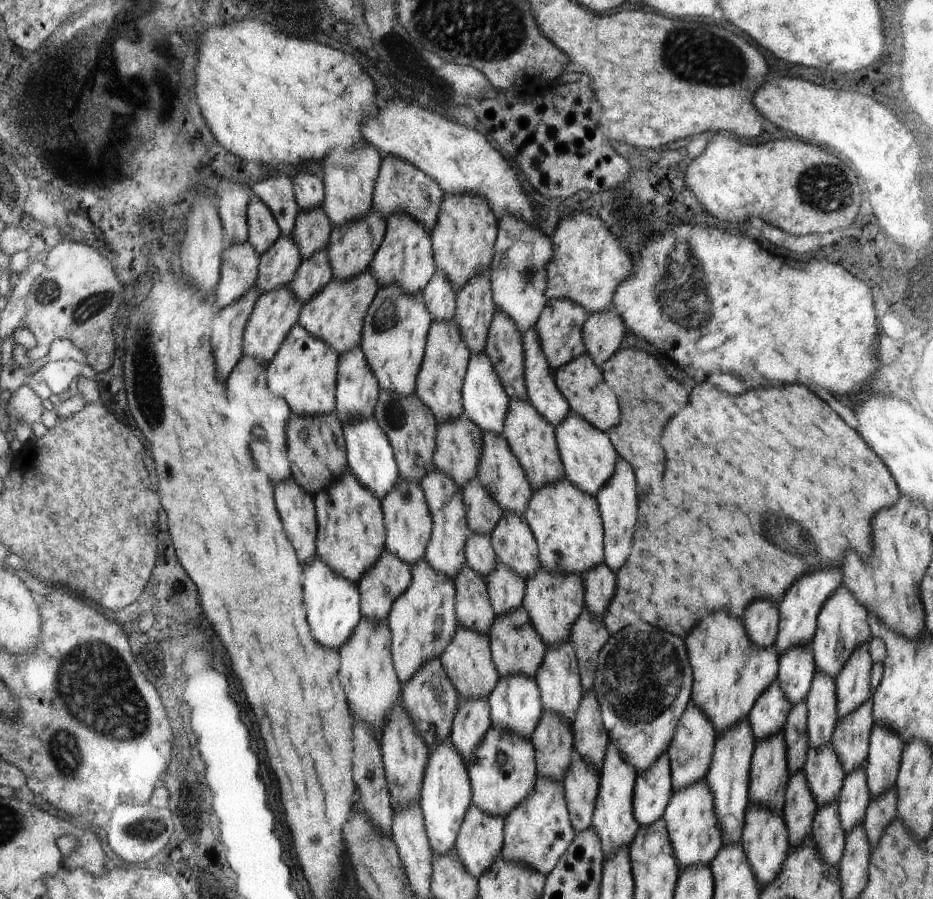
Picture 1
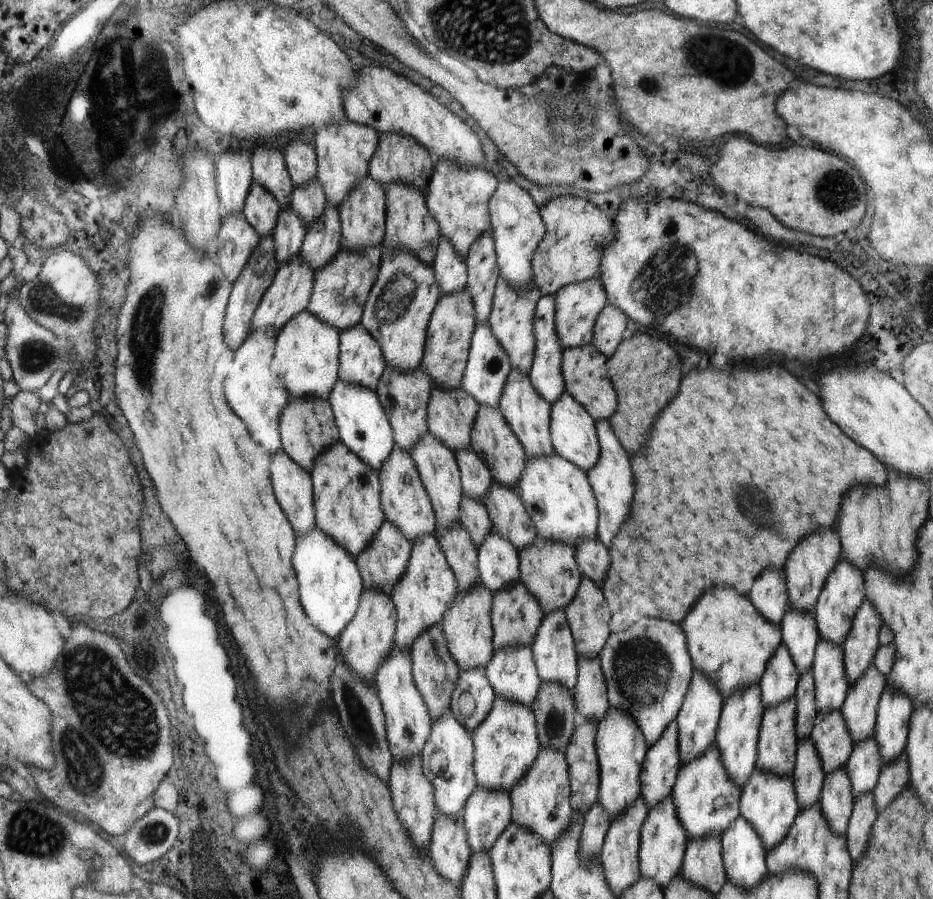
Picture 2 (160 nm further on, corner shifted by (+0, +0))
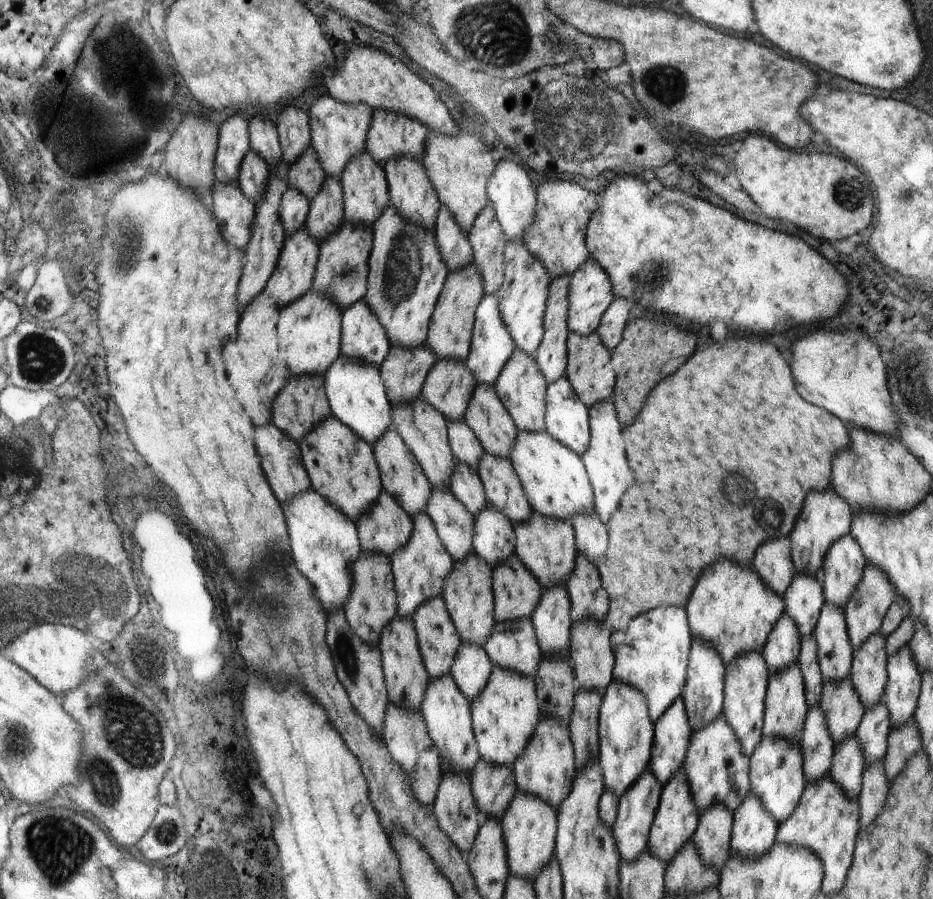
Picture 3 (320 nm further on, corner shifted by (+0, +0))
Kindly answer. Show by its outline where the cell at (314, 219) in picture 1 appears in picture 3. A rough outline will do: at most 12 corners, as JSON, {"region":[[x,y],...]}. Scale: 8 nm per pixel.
{"region":[[311,144],[289,164],[290,189],[315,199],[325,172]]}

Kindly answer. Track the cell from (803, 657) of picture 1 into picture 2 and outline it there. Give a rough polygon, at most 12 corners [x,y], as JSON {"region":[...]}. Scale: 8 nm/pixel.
{"region":[[787,606],[783,644],[801,675],[820,639],[812,611]]}

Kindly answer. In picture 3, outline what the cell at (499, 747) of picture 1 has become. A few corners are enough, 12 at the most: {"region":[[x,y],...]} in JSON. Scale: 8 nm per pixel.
{"region":[[494,666],[471,700],[481,758],[510,766],[541,718],[531,676]]}

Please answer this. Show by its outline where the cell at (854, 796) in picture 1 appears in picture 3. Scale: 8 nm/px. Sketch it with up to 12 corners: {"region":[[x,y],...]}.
{"region":[[883,700],[865,708],[855,736],[868,765],[885,757],[891,727]]}

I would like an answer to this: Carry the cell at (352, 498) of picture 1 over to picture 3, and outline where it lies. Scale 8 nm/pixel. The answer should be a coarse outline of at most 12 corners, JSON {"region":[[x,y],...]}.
{"region":[[334,413],[299,447],[353,521],[383,490],[374,448]]}

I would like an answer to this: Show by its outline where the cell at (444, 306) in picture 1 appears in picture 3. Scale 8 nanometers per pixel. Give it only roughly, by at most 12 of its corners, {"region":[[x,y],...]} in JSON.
{"region":[[446,205],[434,236],[450,271],[473,262],[468,235]]}

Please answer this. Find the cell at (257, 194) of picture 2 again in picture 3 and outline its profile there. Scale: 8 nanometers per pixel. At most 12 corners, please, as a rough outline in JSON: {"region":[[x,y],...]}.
{"region":[[250,148],[237,184],[255,206],[267,187],[269,164]]}

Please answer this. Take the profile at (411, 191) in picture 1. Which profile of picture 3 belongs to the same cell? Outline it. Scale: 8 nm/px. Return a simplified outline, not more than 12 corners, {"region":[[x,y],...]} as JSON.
{"region":[[377,110],[368,152],[381,165],[424,156],[428,126]]}

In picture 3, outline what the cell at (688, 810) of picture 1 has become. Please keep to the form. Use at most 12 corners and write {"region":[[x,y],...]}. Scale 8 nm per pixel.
{"region":[[723,716],[694,732],[683,770],[700,813],[751,792],[751,757]]}

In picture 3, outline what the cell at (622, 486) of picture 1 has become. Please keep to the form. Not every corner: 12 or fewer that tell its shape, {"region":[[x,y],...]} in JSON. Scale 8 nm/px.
{"region":[[611,399],[590,408],[581,456],[606,524],[634,482]]}

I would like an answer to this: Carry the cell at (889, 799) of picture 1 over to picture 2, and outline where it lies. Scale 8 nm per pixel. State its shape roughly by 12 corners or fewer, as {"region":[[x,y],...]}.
{"region":[[902,756],[881,767],[872,790],[881,813],[908,784]]}

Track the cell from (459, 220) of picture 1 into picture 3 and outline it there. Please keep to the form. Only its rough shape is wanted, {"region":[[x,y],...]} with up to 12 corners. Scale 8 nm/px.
{"region":[[432,129],[421,162],[468,234],[494,158],[476,134]]}

